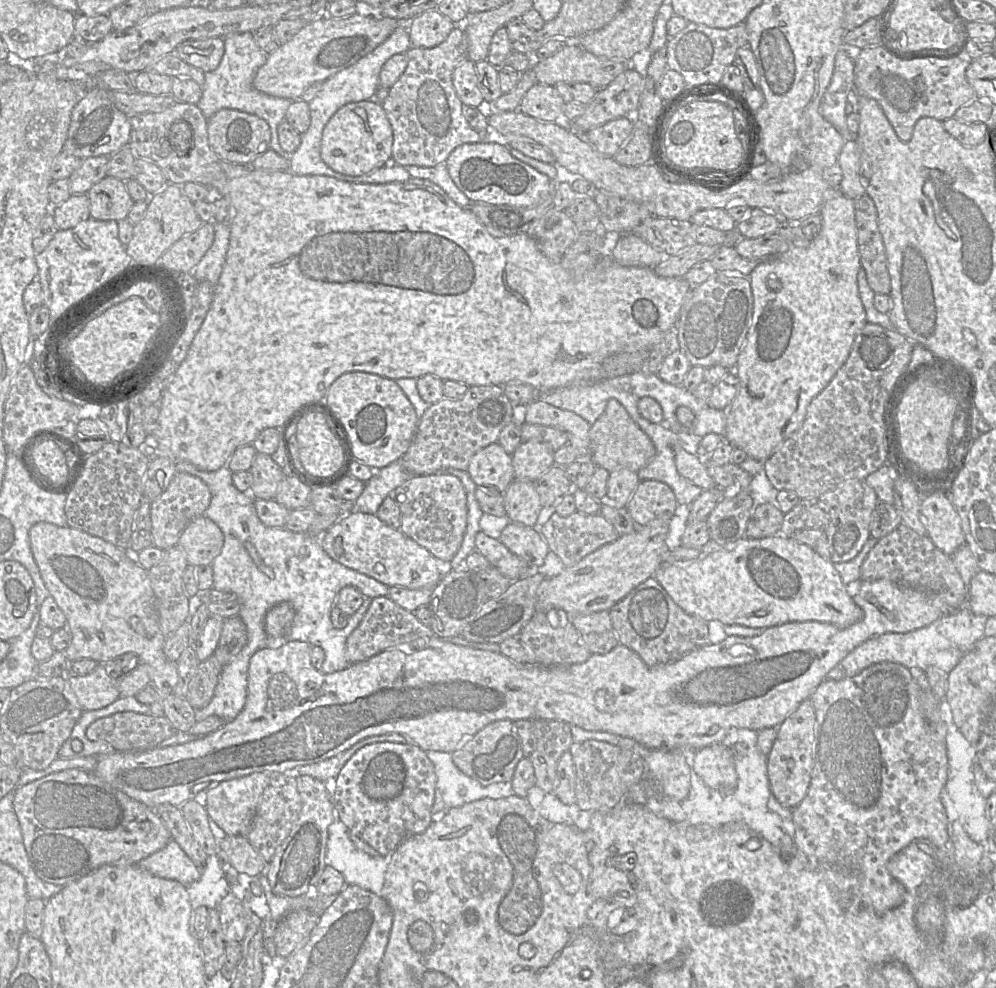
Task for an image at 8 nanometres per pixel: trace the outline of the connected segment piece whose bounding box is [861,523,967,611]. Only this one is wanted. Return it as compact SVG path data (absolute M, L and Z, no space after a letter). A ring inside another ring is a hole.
M902 523L877 541L861 566L861 580L876 579L928 592L942 600L949 611L966 605L967 586L951 557L937 548L927 535L920 535Z

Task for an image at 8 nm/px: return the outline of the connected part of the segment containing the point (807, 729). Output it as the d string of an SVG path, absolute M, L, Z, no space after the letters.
M811 700L799 704L779 726L768 754L768 778L774 797L785 807L794 809L805 798L813 770L816 716Z

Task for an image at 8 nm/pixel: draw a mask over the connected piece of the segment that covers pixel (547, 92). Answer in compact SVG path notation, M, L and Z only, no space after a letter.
M536 83L522 98L519 111L542 122L560 122L565 104L554 86Z

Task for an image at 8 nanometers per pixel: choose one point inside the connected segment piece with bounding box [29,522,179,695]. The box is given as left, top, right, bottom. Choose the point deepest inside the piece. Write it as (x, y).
(110, 608)

